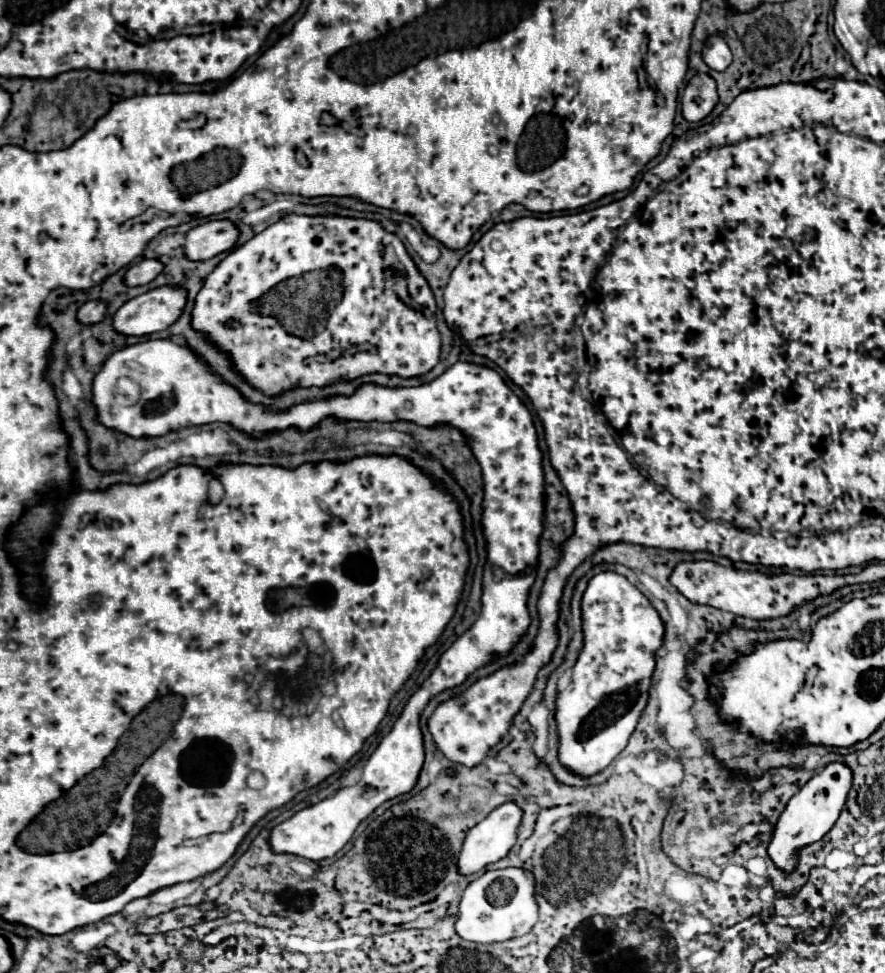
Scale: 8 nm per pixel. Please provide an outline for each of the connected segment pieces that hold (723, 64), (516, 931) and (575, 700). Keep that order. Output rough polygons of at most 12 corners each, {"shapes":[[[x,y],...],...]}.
{"shapes":[[[713,34],[703,46],[703,60],[723,72],[731,64],[723,34]],[[527,870],[485,872],[465,888],[455,932],[483,946],[537,922]],[[621,574],[581,598],[557,758],[581,778],[627,746],[663,644]]]}

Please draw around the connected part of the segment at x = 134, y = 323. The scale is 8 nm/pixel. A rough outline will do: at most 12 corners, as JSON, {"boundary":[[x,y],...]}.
{"boundary":[[161,286],[125,302],[113,330],[149,336],[183,310],[183,290]]}

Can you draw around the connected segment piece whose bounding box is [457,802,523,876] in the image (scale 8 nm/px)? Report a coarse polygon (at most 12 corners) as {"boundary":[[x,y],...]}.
{"boundary":[[507,802],[467,832],[459,874],[483,870],[515,844],[523,812]]}

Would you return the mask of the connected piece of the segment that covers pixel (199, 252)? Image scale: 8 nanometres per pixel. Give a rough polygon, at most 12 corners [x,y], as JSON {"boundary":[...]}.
{"boundary":[[211,220],[185,236],[185,258],[209,260],[237,242],[229,220]]}

